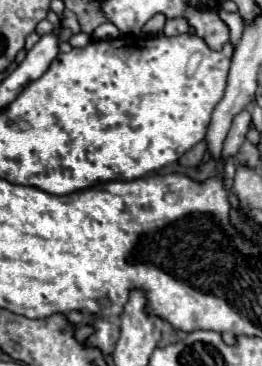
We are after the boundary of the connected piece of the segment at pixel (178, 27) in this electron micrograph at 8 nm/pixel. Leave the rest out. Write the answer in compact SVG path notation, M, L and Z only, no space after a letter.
M176 16L176 18L168 20L166 26L164 26L164 34L166 34L166 36L184 34L184 32L188 32L188 30L190 30L190 24L188 24L188 20L182 18L182 16Z

